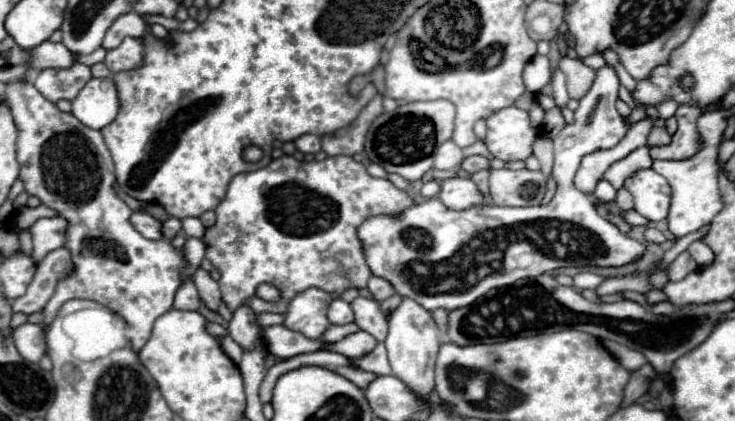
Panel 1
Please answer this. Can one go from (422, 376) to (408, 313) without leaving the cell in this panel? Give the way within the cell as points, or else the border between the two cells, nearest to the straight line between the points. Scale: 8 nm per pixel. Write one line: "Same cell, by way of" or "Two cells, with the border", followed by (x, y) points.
Same cell, by way of (410, 335)

